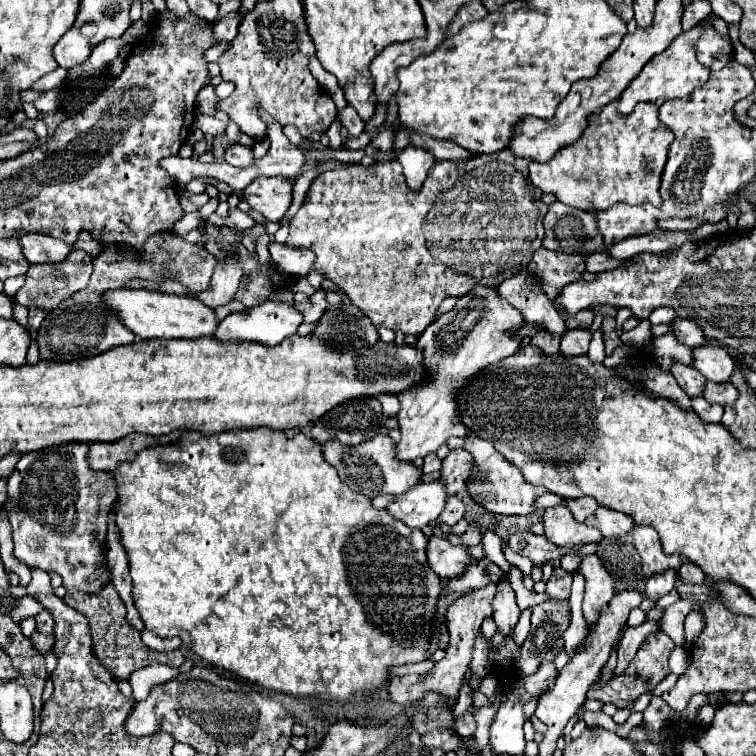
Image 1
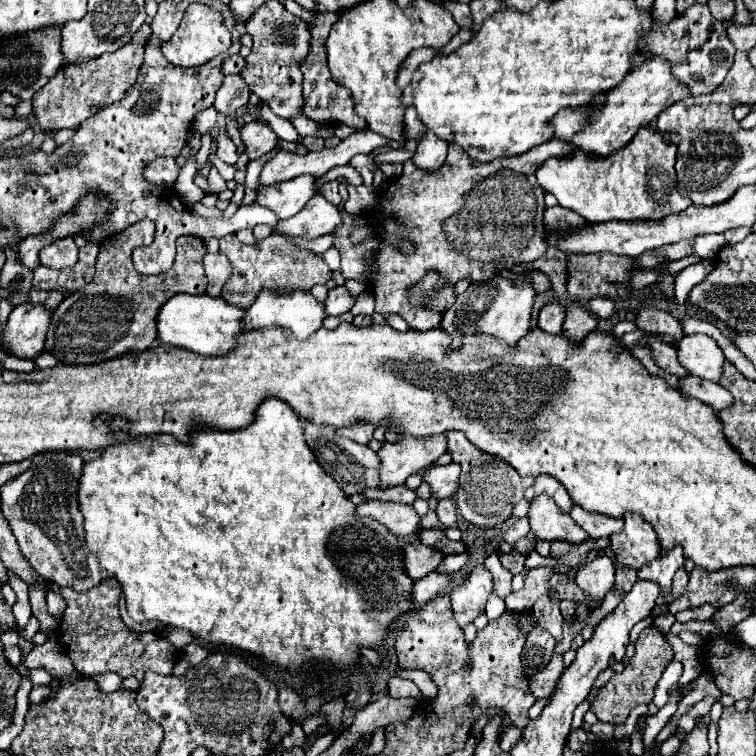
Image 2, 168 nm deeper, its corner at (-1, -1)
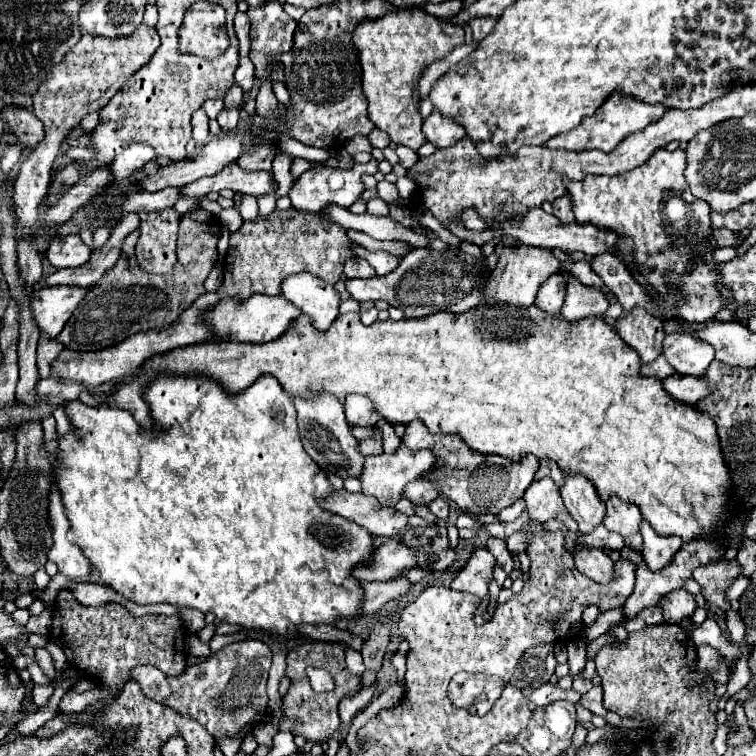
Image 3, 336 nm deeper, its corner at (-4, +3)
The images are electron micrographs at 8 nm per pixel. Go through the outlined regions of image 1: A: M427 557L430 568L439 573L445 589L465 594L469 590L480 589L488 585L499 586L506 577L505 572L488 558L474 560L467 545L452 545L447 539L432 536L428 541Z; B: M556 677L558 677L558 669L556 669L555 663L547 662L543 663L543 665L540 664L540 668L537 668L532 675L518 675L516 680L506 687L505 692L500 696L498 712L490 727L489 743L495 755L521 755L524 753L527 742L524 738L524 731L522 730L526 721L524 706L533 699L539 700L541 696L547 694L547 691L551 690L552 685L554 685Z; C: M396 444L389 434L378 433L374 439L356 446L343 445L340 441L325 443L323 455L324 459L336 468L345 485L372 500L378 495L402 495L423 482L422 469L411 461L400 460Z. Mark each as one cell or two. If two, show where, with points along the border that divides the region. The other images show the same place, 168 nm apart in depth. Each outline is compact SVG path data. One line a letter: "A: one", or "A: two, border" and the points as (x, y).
A: two, border (474, 560), (458, 577), (444, 581)
B: one
C: one

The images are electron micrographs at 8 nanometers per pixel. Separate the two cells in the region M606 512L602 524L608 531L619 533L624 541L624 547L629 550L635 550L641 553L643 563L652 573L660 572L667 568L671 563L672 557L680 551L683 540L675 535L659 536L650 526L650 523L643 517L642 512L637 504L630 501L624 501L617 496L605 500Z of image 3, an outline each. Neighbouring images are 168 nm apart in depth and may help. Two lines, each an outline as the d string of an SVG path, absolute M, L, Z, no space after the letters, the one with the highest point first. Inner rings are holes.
M617 496L605 500L606 512L602 524L608 531L619 533L624 547L642 553L643 538L640 526L645 519L637 504L624 501Z
M646 519L641 523L640 532L643 538L641 556L648 570L654 573L667 568L680 551L683 540L675 535L659 536Z

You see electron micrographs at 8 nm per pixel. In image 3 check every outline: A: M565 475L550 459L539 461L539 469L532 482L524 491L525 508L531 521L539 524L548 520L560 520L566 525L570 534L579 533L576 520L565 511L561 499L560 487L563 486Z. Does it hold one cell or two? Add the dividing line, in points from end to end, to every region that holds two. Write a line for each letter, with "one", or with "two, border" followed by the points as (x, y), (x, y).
A: two, border (535, 481), (548, 476), (559, 488)

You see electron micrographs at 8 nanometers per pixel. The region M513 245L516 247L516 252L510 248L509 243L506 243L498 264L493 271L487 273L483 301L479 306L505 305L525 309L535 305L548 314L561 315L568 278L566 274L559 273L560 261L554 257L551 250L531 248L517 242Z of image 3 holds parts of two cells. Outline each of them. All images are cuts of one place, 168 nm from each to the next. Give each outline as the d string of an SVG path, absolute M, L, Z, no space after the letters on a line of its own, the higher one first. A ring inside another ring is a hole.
M514 242L516 252L506 243L505 248L499 256L498 264L487 273L486 282L483 289L483 301L479 306L513 306L516 308L528 308L535 305L537 292L540 285L552 276L559 273L561 264L554 257L551 250L543 248L531 248L523 243Z
M554 273L540 285L535 306L551 315L561 315L568 278L566 274Z

